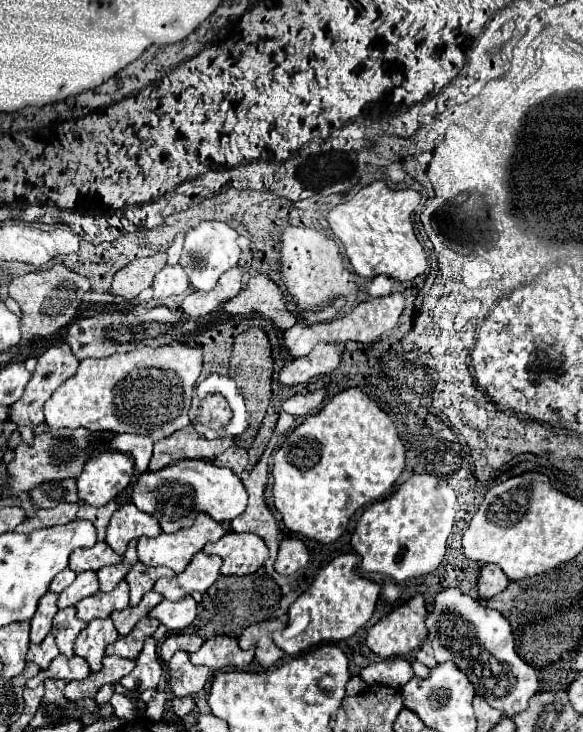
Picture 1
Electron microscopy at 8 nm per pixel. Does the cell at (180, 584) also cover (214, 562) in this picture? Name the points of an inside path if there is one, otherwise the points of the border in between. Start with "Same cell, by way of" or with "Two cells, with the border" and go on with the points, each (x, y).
Same cell, by way of (196, 567)

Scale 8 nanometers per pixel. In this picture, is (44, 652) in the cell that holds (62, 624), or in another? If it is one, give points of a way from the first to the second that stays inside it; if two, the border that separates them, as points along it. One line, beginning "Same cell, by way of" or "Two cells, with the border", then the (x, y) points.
Two cells, with the border (51, 632), (55, 636), (57, 647), (59, 648), (60, 654)

